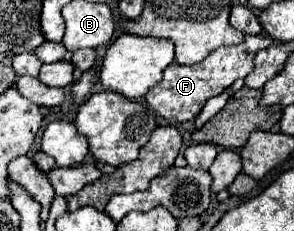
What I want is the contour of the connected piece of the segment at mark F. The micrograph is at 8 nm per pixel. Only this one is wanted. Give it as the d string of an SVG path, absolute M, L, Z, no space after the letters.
M260 33L260 35L246 35L246 39L240 45L220 47L214 53L210 53L202 63L196 65L178 65L172 63L168 69L164 69L164 79L146 93L146 103L156 111L156 115L172 121L172 123L188 123L198 117L204 103L226 91L236 79L244 79L254 69L254 57L260 49L268 49L274 41Z

